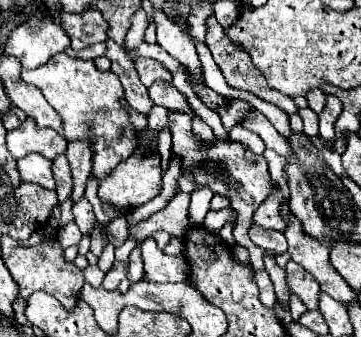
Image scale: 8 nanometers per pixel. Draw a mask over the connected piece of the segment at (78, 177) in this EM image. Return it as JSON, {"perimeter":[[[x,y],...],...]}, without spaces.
{"perimeter":[[[74,140],[68,142],[66,146],[66,158],[70,162],[70,170],[72,170],[72,180],[74,180],[74,192],[72,192],[72,200],[80,200],[84,196],[84,186],[86,180],[90,176],[90,140]]]}

